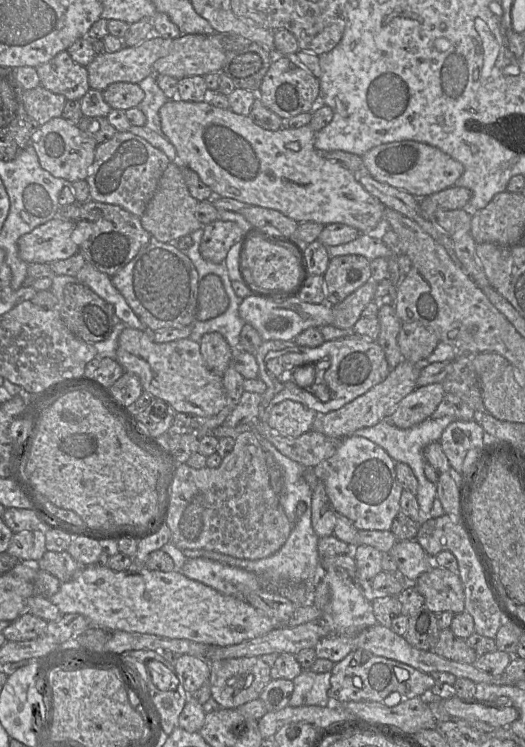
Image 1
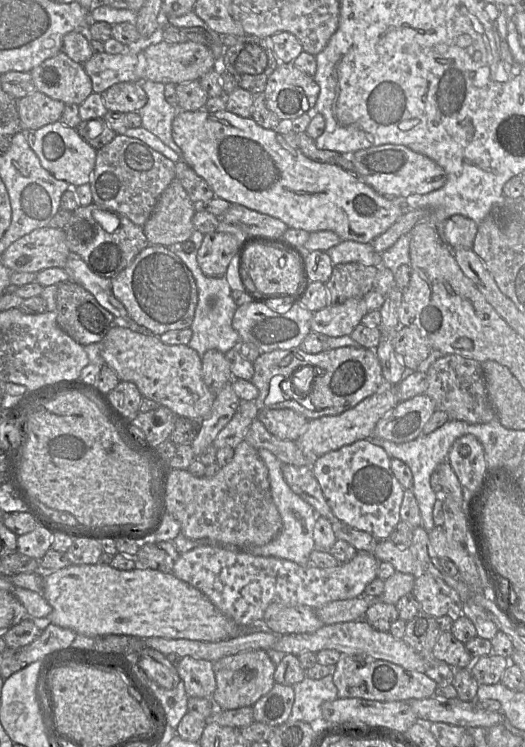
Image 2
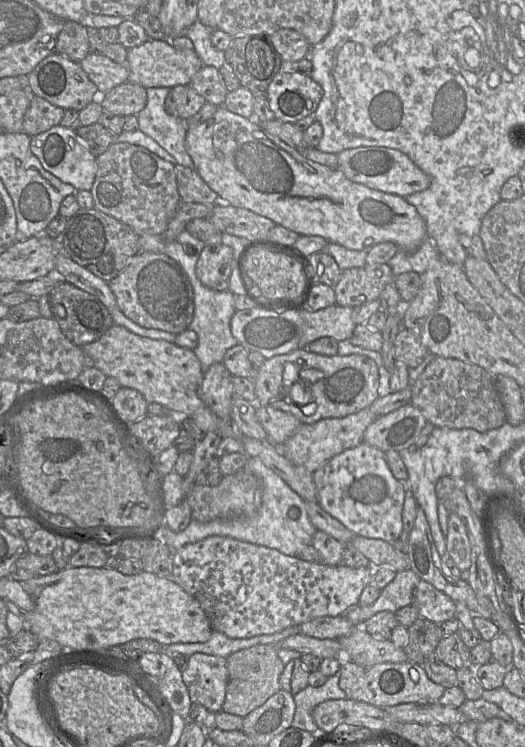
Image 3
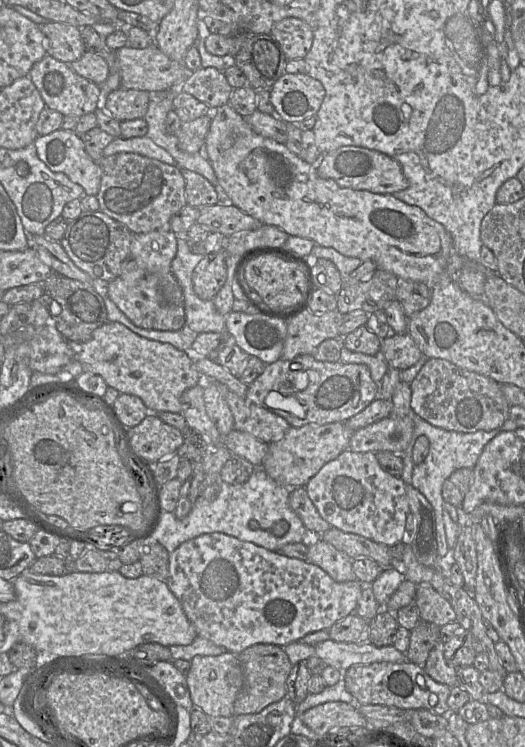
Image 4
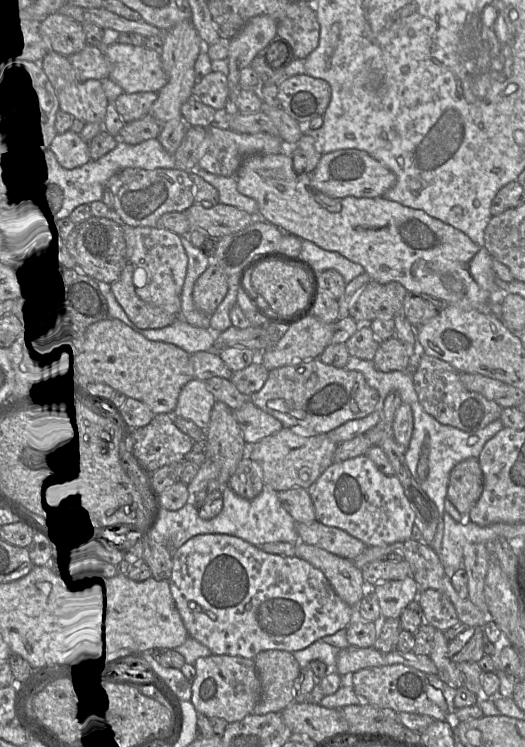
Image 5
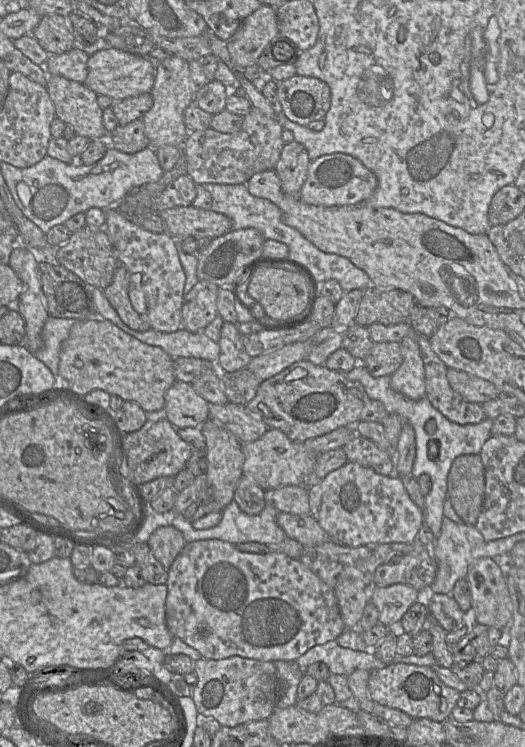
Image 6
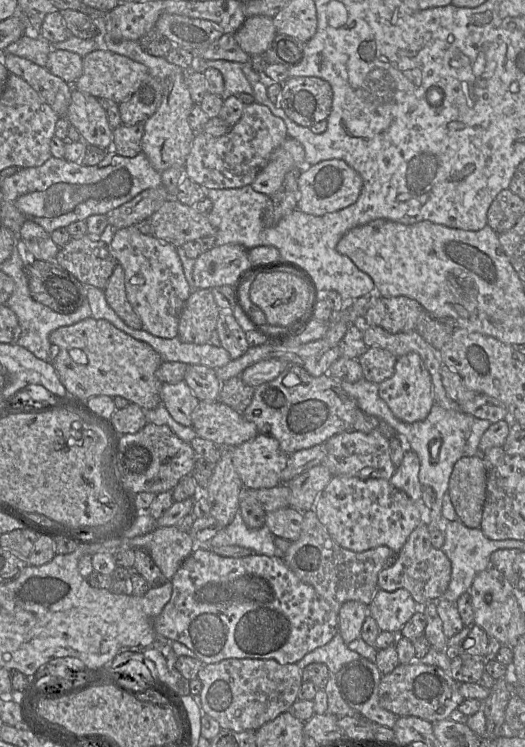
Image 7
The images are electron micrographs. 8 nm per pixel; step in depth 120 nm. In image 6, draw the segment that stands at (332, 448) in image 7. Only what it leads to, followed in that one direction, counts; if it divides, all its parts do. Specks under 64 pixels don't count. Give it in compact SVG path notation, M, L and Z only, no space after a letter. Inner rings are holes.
M358 434L342 447L348 462L369 467L384 476L399 477L393 471L392 459L388 452L374 442Z

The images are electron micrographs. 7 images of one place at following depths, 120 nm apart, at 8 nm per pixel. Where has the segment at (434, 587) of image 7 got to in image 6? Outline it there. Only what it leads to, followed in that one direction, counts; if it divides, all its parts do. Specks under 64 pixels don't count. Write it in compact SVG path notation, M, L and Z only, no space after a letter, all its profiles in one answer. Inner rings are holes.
M420 542L404 555L399 563L383 563L374 572L374 587L386 587L393 584L405 584L420 591L431 586L437 574L437 563L432 549Z

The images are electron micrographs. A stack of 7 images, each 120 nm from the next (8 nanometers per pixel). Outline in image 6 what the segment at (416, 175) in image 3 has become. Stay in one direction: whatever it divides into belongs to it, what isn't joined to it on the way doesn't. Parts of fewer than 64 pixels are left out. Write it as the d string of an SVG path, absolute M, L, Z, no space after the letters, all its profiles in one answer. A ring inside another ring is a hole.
M334 153L311 162L298 197L306 204L323 207L357 205L372 196L377 186L377 177L360 160L348 154Z

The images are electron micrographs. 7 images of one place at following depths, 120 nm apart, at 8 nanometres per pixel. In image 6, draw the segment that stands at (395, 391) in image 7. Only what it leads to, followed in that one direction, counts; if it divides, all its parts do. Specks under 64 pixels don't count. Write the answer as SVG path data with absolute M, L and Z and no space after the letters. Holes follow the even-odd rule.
M405 337L400 342L403 362L390 376L393 390L412 399L419 400L425 396L425 372L420 348L416 340Z

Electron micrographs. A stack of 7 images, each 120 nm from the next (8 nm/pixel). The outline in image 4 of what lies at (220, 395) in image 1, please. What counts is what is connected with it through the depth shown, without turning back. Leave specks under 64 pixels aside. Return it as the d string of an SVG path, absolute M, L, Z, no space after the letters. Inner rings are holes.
M107 322L95 329L89 341L76 346L77 359L84 372L101 376L109 387L119 393L139 397L149 412L181 413L181 396L189 388L203 381L202 375L195 367L194 360L182 350L168 343L161 343L141 337L119 322Z

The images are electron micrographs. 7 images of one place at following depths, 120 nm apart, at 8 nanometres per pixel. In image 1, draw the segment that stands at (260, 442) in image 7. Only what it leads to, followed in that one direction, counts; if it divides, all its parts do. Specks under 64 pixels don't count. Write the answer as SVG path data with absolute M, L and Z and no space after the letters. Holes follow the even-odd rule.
M403 359L394 369L390 370L384 381L373 386L366 393L345 404L338 410L326 414L317 413L312 425L312 431L322 433L331 438L344 439L351 436L356 430L378 424L404 397L418 388L416 381L421 369L420 365Z

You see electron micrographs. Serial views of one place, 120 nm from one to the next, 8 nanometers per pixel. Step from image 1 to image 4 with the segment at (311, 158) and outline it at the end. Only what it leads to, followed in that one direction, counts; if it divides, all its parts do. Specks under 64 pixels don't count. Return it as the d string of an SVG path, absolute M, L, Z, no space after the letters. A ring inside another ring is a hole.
M229 104L215 109L207 133L204 154L210 162L219 186L232 205L263 224L274 225L289 236L311 239L316 245L331 247L339 253L371 260L377 269L390 272L402 280L426 283L432 287L440 280L450 278L446 268L450 256L457 253L451 235L442 224L431 219L418 206L409 205L392 194L376 194L339 186L333 179L321 178L312 165L291 152L283 143L257 134L246 118Z

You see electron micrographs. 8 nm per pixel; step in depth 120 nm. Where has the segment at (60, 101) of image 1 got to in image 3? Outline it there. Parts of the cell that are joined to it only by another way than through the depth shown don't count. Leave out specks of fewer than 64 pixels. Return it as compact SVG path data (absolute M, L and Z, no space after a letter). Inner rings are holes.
M35 96L25 112L23 132L33 137L45 132L53 126L59 125L65 110L55 106L47 100Z

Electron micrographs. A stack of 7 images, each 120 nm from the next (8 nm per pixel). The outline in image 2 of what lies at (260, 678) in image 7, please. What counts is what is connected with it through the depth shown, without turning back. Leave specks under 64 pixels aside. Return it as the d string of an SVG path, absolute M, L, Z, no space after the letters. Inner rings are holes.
M182 657L176 666L188 697L211 698L216 689L213 662Z

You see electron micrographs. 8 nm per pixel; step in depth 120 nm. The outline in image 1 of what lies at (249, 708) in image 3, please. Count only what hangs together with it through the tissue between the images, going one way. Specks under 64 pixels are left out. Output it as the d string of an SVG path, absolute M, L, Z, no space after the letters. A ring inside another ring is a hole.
M256 656L210 662L211 696L221 708L236 709L260 697L271 681L270 669Z

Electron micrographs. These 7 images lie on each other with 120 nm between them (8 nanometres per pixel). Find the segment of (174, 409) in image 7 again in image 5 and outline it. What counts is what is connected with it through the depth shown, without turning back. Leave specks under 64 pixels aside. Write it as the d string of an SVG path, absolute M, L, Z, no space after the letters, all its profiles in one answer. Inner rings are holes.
M194 378L182 387L173 415L193 422L206 433L215 401L205 382Z

